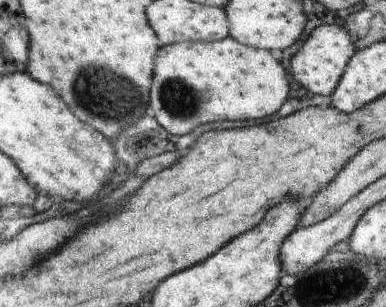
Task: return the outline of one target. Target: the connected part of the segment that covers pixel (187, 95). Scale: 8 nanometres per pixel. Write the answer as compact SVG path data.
M230 36L222 41L180 42L161 46L156 53L149 107L154 111L155 120L168 133L186 135L204 123L258 121L274 115L288 99L289 89L284 67L268 50L242 45Z

